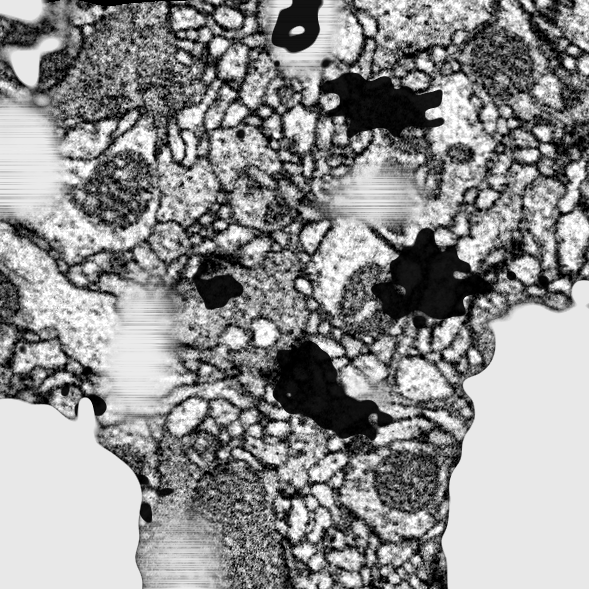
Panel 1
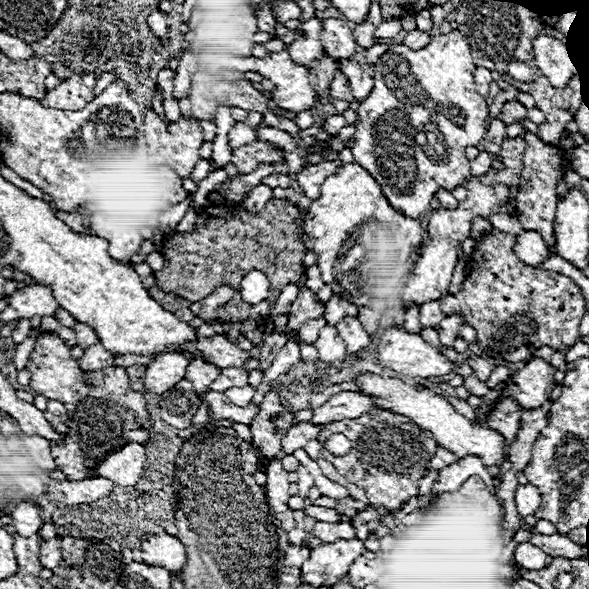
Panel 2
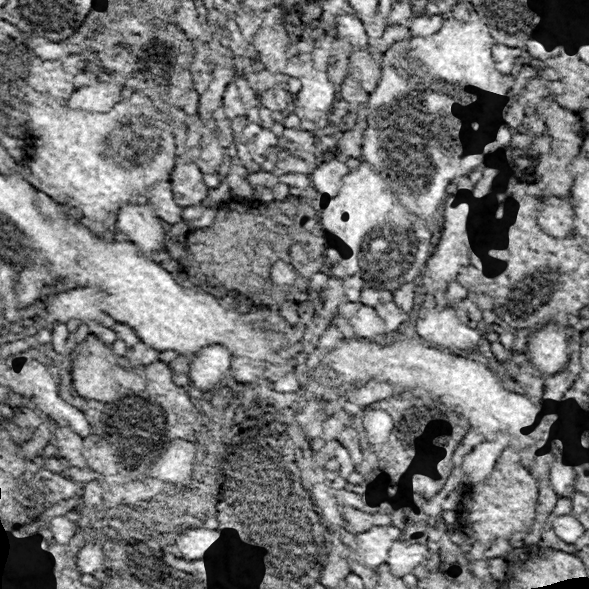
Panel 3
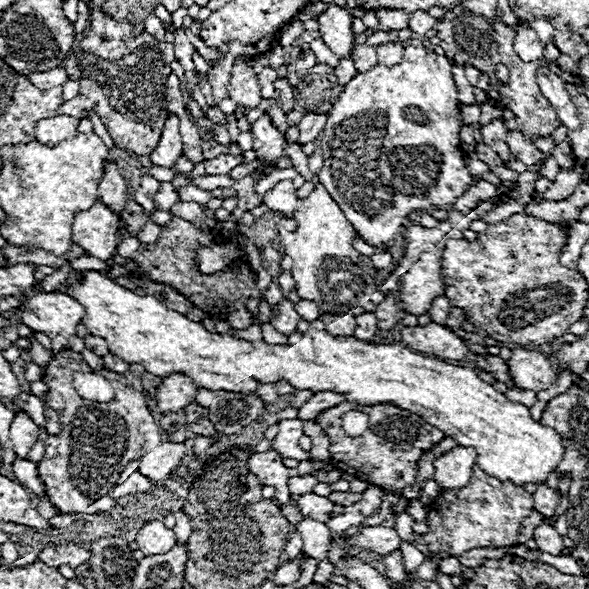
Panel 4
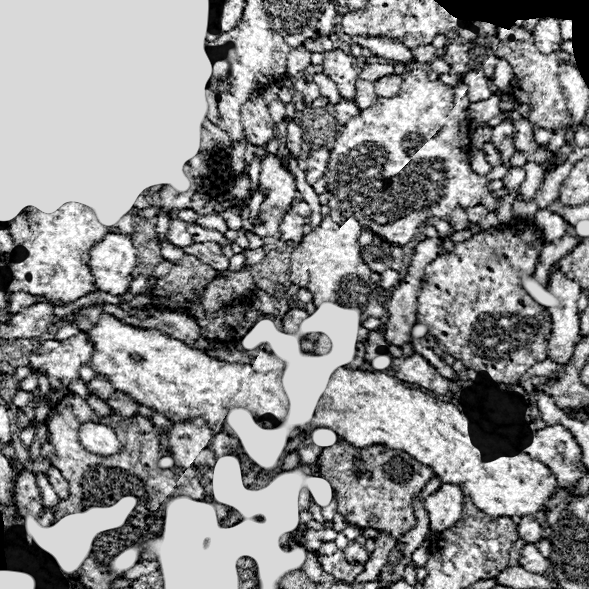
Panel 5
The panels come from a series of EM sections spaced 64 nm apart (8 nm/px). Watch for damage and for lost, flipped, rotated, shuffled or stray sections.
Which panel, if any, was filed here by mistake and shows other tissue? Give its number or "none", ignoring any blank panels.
none

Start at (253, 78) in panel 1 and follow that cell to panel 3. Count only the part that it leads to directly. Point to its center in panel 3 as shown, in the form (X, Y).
(271, 41)

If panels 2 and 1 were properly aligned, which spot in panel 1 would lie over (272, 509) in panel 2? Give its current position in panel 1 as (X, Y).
(287, 551)

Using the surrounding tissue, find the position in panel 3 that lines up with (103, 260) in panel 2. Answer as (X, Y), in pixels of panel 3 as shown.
(131, 261)

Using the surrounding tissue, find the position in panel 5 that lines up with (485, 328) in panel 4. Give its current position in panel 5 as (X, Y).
(462, 359)

